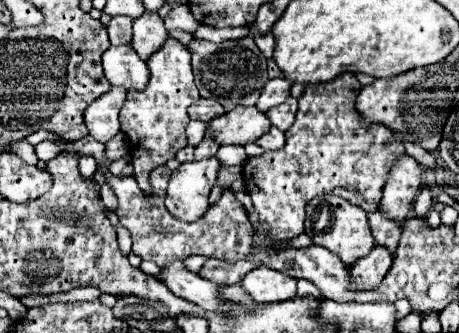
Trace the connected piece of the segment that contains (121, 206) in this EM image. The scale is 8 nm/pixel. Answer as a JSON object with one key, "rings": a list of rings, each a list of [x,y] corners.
{"rings":[[[106,164],[106,184],[114,190],[118,198],[118,218],[124,228],[132,234],[132,252],[136,252],[142,260],[152,260],[160,268],[172,260],[172,256],[178,256],[176,260],[184,260],[188,256],[206,256],[206,258],[218,258],[224,262],[238,262],[238,260],[256,260],[252,258],[252,226],[248,222],[248,214],[244,206],[236,200],[236,196],[230,190],[224,190],[222,200],[208,208],[208,212],[194,224],[180,222],[170,216],[170,212],[164,206],[166,196],[166,176],[170,176],[168,166],[158,166],[150,174],[150,184],[154,188],[152,196],[144,196],[136,184],[136,180],[130,178],[118,178],[108,172]]]}

